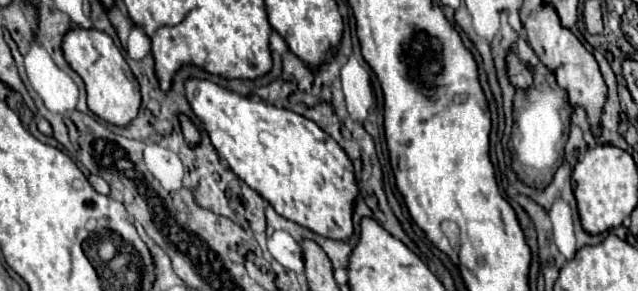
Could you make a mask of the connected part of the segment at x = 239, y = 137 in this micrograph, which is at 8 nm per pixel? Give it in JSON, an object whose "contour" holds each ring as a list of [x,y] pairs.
{"contour":[[[189,77],[185,79],[185,97],[189,101],[191,111],[199,117],[203,129],[207,131],[211,145],[217,149],[217,155],[241,181],[245,181],[251,189],[255,189],[263,199],[267,199],[275,211],[323,237],[345,241],[353,233],[351,213],[353,213],[353,199],[359,193],[353,165],[343,149],[329,137],[319,125],[313,121],[289,111],[279,109],[267,101],[243,97],[235,91],[229,91],[209,79]]]}

